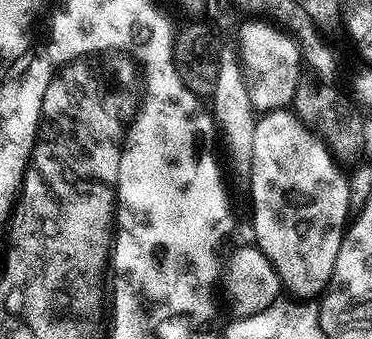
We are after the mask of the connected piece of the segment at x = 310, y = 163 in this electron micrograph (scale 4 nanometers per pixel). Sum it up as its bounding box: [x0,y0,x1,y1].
[249,108,351,298]

